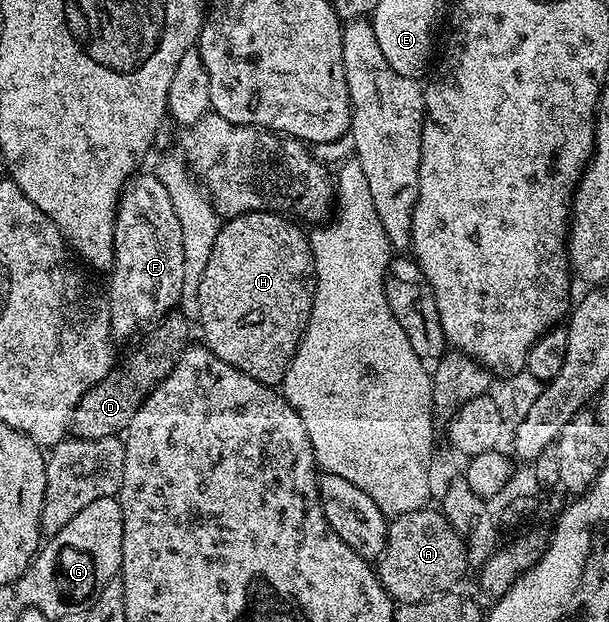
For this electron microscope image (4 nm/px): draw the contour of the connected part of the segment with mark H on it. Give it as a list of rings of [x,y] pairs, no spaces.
[[[244,212],[240,216],[225,219],[219,225],[219,232],[217,237],[214,238],[214,246],[210,252],[209,262],[206,263],[206,270],[203,271],[201,281],[198,282],[197,300],[201,310],[198,328],[204,331],[203,343],[215,356],[222,358],[222,362],[242,370],[242,374],[250,374],[250,378],[254,378],[258,382],[273,386],[279,385],[283,381],[286,370],[298,350],[300,340],[304,337],[304,331],[308,325],[310,310],[316,293],[316,267],[312,257],[312,247],[308,241],[309,233],[307,231],[303,232],[299,227],[303,228],[299,223],[289,219],[287,215],[278,212]]]

